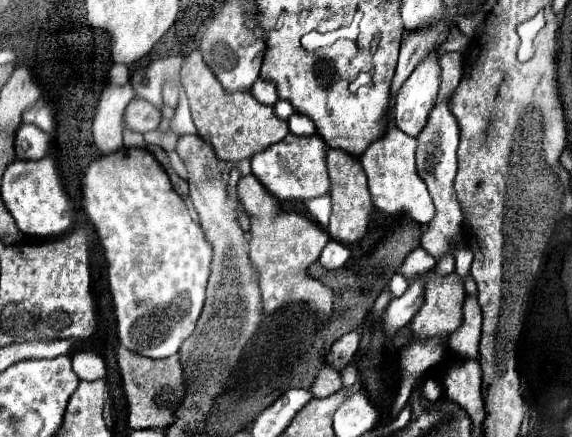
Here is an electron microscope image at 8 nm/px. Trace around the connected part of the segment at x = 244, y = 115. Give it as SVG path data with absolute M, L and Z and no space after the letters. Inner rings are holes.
M192 51L180 69L182 85L190 99L192 117L198 129L198 135L208 141L214 147L214 153L222 161L240 163L244 159L250 159L252 155L268 149L276 141L282 141L290 129L286 119L278 119L274 115L272 105L258 103L250 91L226 91L216 75L210 71L210 67L204 63L200 51Z

